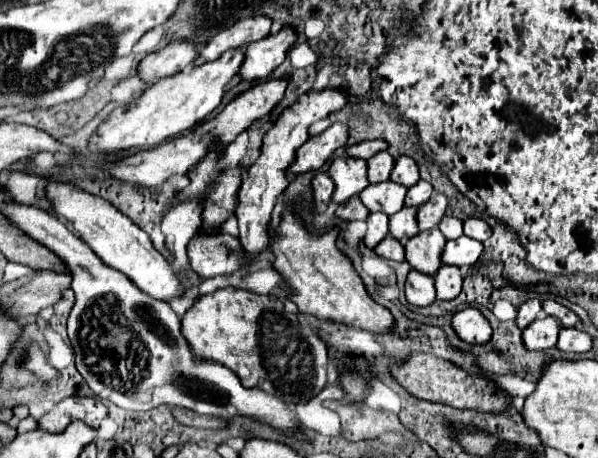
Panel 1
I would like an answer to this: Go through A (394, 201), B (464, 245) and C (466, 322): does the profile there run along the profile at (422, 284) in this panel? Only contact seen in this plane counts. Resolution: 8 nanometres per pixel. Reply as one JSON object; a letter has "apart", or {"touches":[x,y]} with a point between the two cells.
{"A":"apart","B":"apart","C":"apart"}

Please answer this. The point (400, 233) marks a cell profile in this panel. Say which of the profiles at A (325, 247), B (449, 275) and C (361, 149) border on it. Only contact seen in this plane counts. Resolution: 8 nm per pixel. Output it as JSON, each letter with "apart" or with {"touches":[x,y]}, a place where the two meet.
{"A":"apart","B":"apart","C":"apart"}

